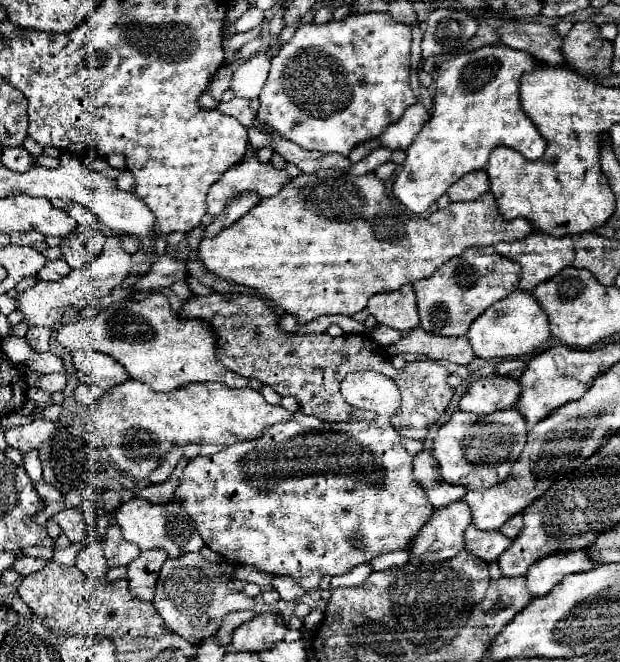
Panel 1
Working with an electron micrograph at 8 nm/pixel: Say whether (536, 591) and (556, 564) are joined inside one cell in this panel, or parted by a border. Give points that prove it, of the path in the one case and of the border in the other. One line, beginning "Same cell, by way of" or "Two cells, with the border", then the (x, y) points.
Same cell, by way of (547, 578)

